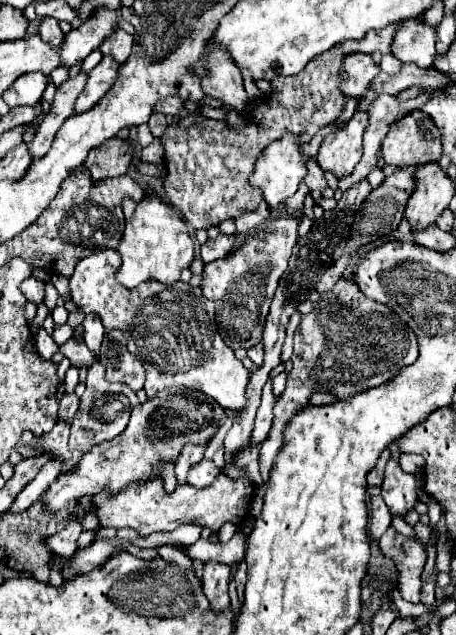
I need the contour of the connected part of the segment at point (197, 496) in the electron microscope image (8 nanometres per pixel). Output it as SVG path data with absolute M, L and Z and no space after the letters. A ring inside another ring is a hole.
M220 474L218 480L210 484L210 488L196 490L190 484L182 484L174 490L174 494L166 494L162 480L150 480L150 484L140 484L138 488L126 488L126 492L118 492L118 496L94 496L92 504L96 506L92 514L100 520L100 526L134 528L140 536L174 530L178 524L196 522L196 520L200 526L208 526L212 532L218 532L218 528L224 522L236 522L238 518L246 519L252 496L254 496L254 486L244 476L232 480Z

